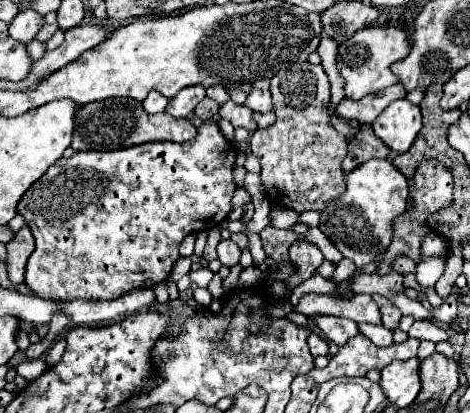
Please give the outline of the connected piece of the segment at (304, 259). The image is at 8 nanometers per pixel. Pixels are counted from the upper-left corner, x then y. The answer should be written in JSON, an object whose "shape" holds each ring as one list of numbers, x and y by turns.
{"shape":[[296,241,290,245,290,261,298,267,298,273,288,277,286,283,288,287,296,287,298,283,306,281,308,277,312,277,318,269,318,265,324,261,320,249,308,241]]}

